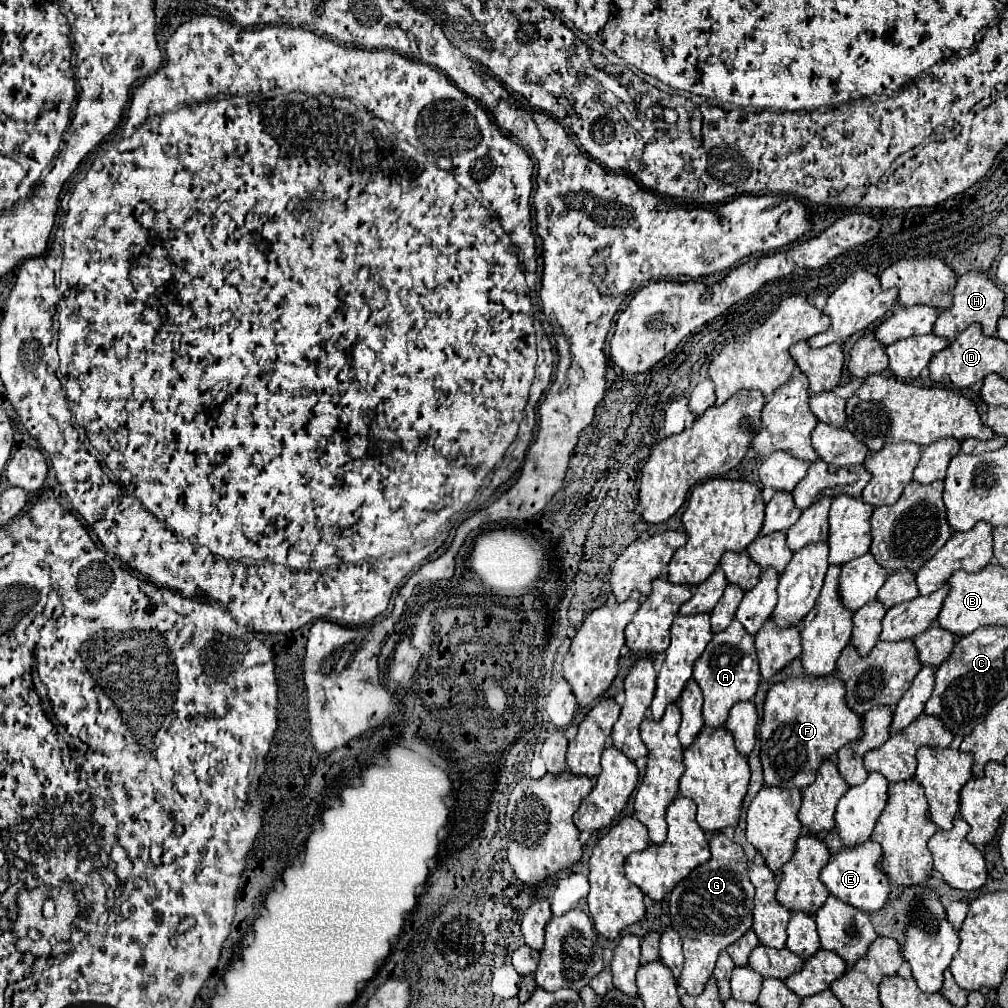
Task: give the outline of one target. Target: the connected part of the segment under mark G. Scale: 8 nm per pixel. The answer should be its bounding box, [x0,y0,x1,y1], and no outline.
[670,833,754,995]

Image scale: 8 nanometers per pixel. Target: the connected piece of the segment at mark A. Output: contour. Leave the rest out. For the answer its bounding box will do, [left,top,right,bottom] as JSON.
[692,619,760,729]

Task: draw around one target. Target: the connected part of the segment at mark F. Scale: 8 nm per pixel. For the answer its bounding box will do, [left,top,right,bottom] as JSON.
[760,675,862,791]

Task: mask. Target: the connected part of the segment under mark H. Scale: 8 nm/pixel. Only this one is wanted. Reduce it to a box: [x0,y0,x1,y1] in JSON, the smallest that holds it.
[932,271,1004,341]

